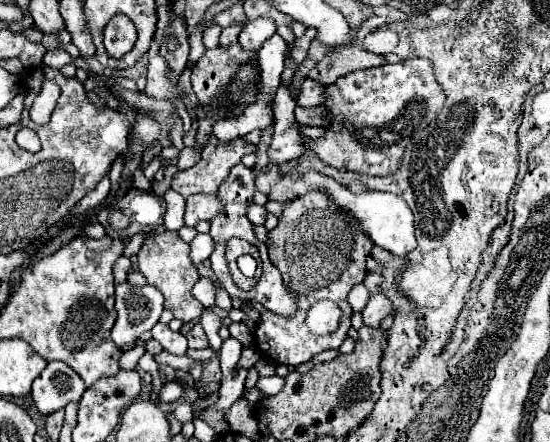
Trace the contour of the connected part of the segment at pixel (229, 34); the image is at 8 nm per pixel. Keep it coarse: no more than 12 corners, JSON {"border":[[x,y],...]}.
{"border":[[232,23],[222,31],[220,45],[236,43],[242,25]]}

